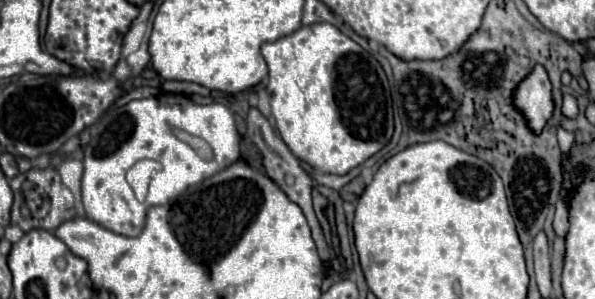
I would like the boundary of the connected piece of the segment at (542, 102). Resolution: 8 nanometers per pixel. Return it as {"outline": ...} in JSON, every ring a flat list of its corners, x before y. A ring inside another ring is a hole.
{"outline":[[536,65,530,77,526,77,526,81,522,81,522,85,518,85,514,93,514,105,516,109,522,109,534,133,540,133,552,115,554,105,550,91,552,89,546,71,540,65]]}

